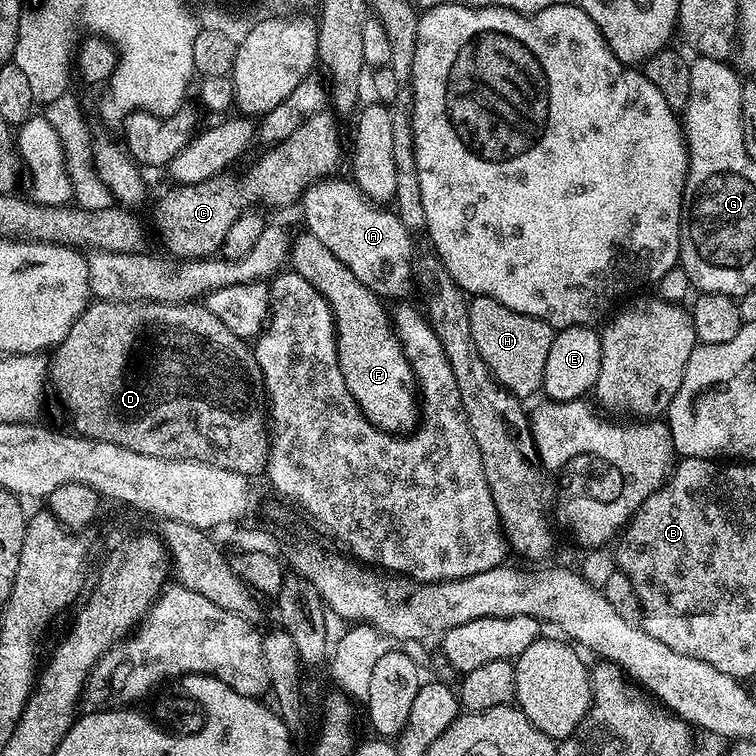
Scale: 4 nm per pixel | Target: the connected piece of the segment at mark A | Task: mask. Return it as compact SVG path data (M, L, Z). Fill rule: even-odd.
M329 178L312 184L304 192L302 205L304 204L304 220L308 223L305 224L307 231L312 232L314 238L318 238L318 242L322 242L322 246L326 246L326 250L330 250L330 254L334 254L334 258L338 258L338 262L342 262L342 266L346 266L346 270L350 270L350 274L354 274L354 278L358 278L358 282L362 282L362 286L369 288L374 295L381 298L389 298L388 296L407 297L404 295L411 288L413 291L414 288L413 233L408 232L406 226L402 226L395 211L384 206L377 206L368 197L362 195L360 189L352 183L351 179L336 179Z

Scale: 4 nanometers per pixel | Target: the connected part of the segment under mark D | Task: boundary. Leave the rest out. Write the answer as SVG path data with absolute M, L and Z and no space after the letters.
M96 300L70 326L70 334L56 345L54 355L50 378L70 408L77 433L120 444L138 454L206 462L246 478L267 469L270 413L255 351L245 337L226 330L203 303Z

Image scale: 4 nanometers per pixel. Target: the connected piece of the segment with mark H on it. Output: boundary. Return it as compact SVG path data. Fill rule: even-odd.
M485 296L471 297L468 313L474 346L478 346L478 354L482 354L482 362L486 362L494 379L521 398L539 393L544 387L546 358L550 355L554 329L530 314L518 314L518 310L510 310L510 306L502 306L502 302Z

